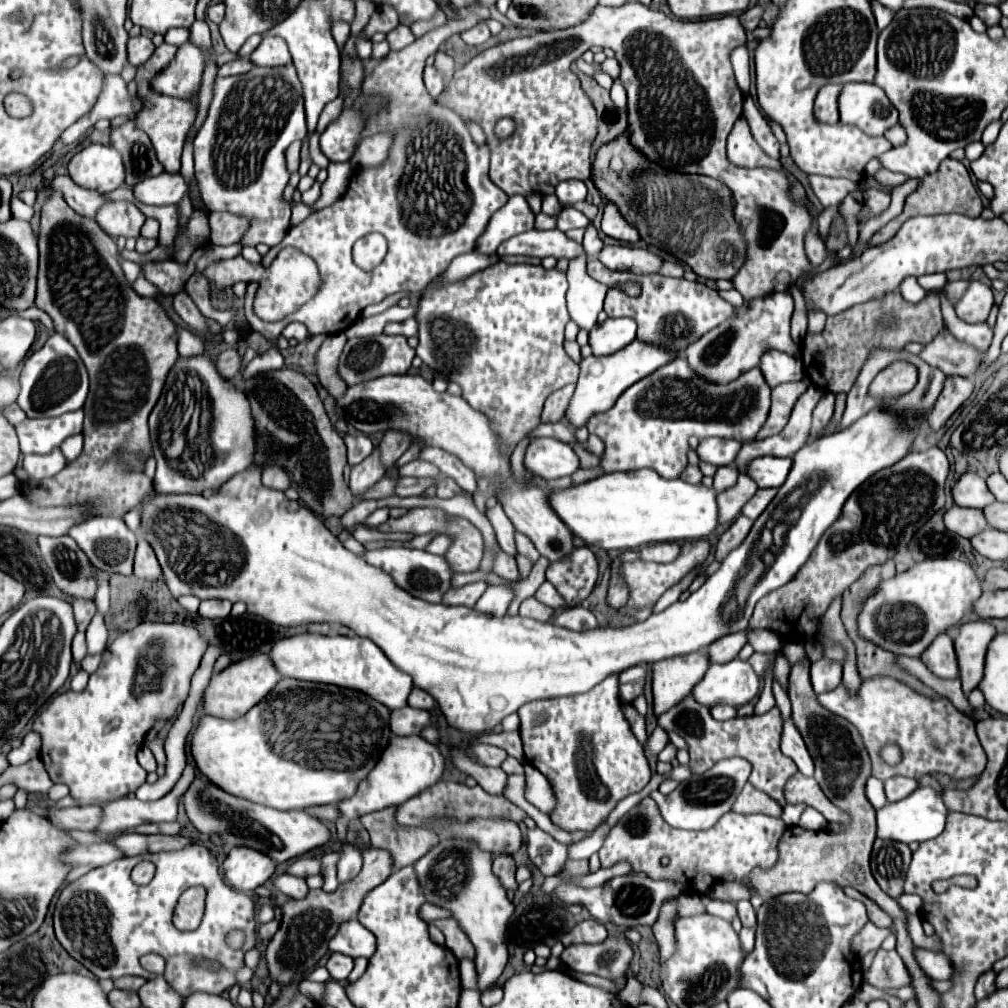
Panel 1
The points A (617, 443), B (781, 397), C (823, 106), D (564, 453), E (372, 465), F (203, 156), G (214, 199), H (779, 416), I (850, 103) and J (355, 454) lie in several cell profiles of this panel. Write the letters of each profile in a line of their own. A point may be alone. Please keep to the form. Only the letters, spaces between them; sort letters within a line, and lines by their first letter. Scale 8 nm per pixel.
A
B H
C
D
E
F G
I
J

